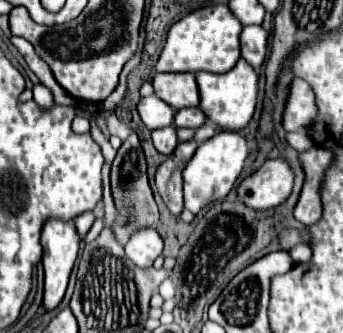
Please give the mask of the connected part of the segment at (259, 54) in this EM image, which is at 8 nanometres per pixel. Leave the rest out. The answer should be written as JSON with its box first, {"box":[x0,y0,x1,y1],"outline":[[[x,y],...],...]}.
{"box":[241,25,267,69],"outline":[[[247,25],[241,31],[241,57],[253,67],[259,69],[267,53],[267,31],[261,25]]]}

